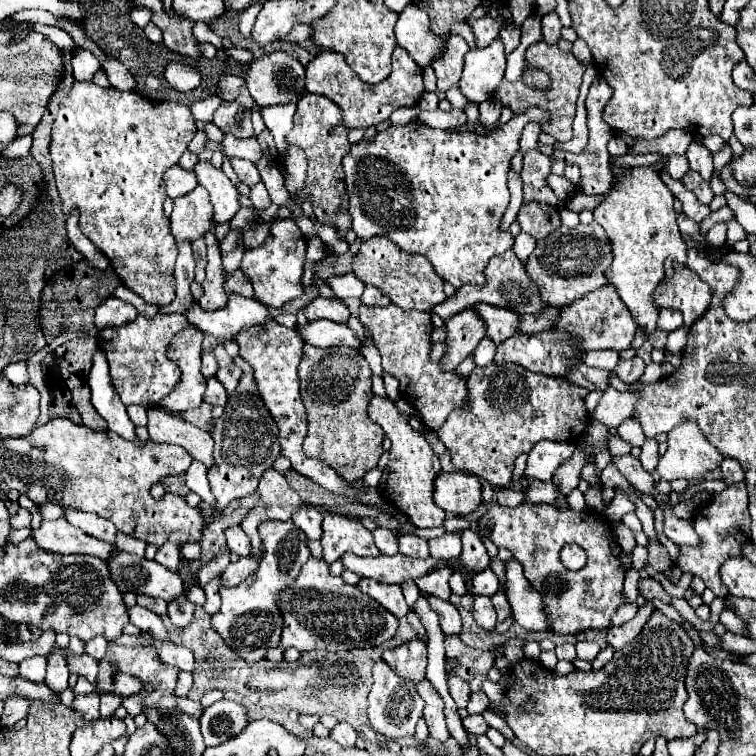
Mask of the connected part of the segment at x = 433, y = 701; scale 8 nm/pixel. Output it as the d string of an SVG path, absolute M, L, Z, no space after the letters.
M426 678L416 684L416 690L424 698L424 702L426 702L424 718L428 722L430 736L434 736L438 740L446 740L450 734L448 734L446 720L444 720L444 700L440 698L440 694L434 690L430 680L426 680Z

